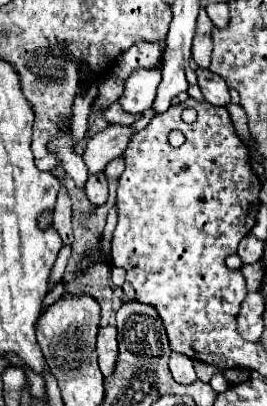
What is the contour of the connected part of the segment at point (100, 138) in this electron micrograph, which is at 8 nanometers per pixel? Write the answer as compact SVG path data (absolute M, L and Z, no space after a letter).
M109 125L103 131L95 133L83 151L83 161L89 169L89 175L103 171L111 159L119 157L125 151L131 135L131 127L125 125Z

